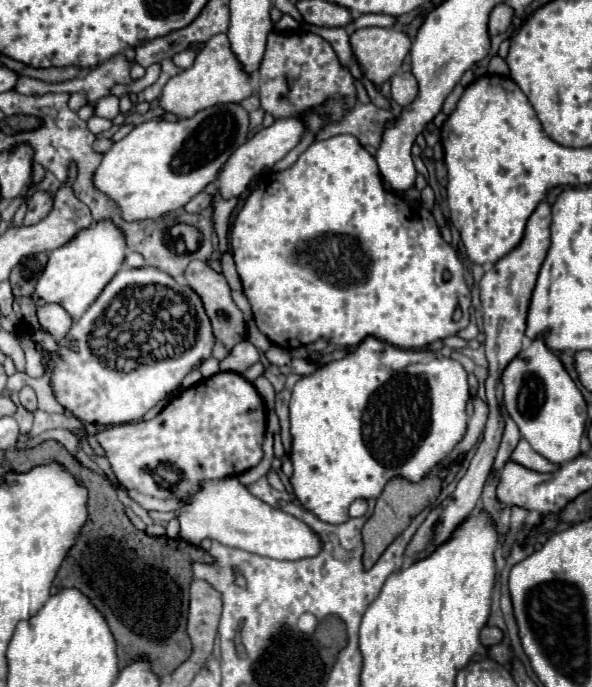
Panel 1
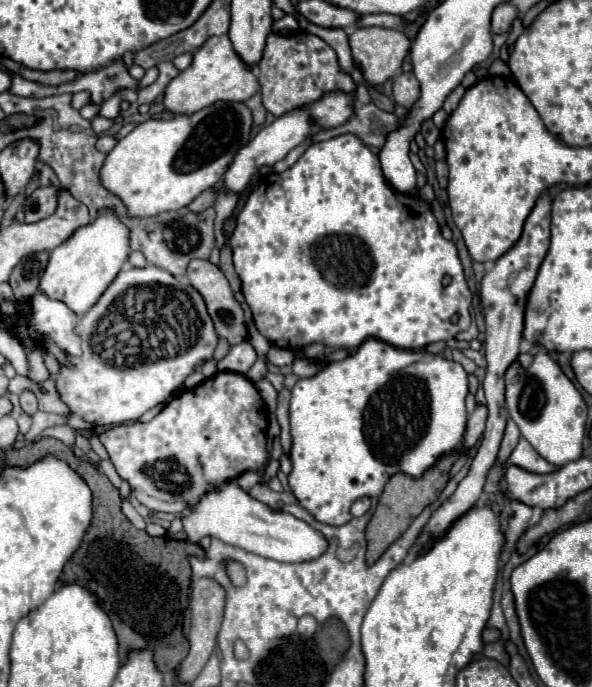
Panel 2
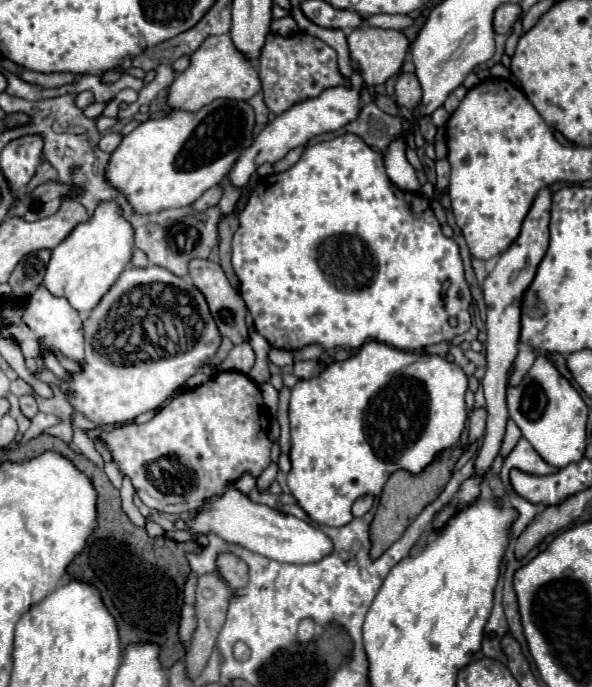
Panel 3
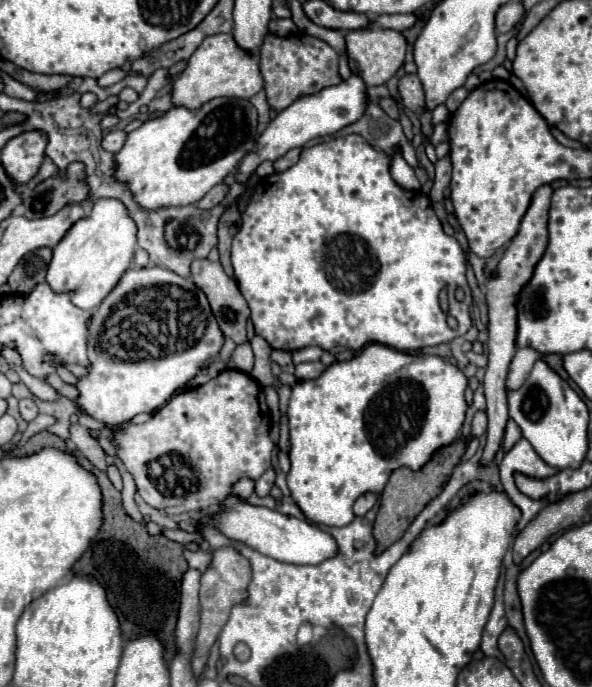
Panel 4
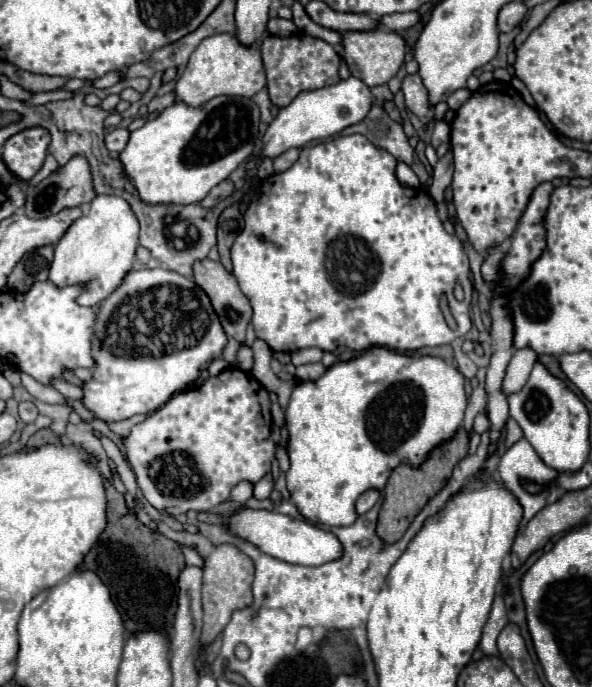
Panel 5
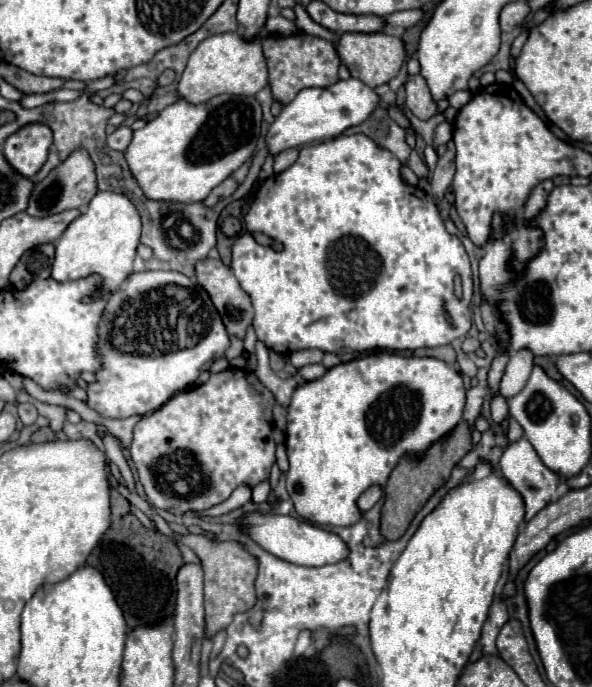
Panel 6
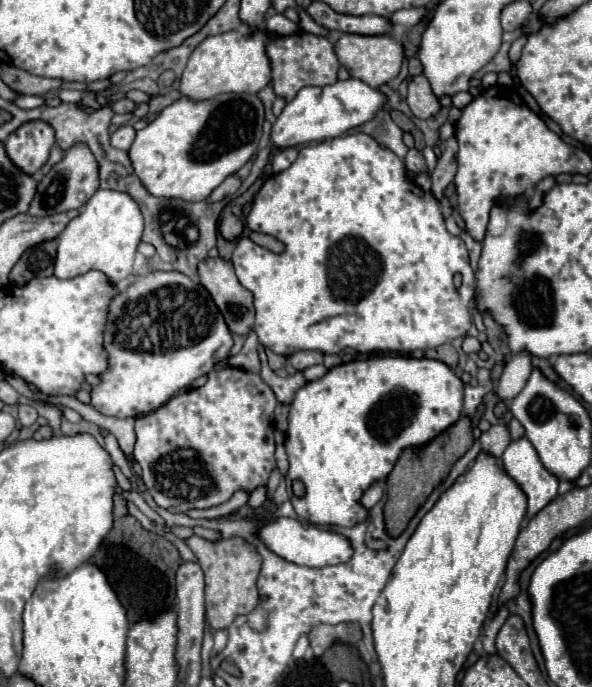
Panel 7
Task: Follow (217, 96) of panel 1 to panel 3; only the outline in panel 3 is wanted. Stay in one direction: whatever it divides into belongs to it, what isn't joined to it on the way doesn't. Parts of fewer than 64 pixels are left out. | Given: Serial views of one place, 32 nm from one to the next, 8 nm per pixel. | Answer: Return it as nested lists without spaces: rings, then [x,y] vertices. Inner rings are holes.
[[[208,36],[204,44],[192,54],[190,66],[180,72],[174,82],[168,86],[166,104],[170,110],[198,112],[206,104],[224,98],[224,100],[250,100],[256,92],[260,92],[260,80],[254,62],[246,60],[232,44],[230,36]]]

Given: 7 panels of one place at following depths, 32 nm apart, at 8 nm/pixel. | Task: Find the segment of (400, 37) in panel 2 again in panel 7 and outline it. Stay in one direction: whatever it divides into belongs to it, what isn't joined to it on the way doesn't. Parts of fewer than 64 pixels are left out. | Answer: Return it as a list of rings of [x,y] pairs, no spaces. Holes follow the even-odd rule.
[[[342,34],[336,44],[336,56],[340,60],[342,66],[348,68],[352,78],[358,78],[362,82],[366,82],[372,88],[378,88],[382,84],[386,84],[388,80],[396,78],[404,60],[404,48],[402,44],[388,36],[388,34],[376,34],[376,36],[362,36],[362,34]]]

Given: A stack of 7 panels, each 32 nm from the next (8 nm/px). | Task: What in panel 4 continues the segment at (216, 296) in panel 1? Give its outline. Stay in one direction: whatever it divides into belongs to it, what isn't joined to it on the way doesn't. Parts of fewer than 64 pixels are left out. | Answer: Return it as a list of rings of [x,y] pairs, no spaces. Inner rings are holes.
[[[194,260],[192,280],[206,294],[222,334],[232,338],[236,344],[246,342],[246,320],[250,310],[236,282],[224,274],[220,262]]]

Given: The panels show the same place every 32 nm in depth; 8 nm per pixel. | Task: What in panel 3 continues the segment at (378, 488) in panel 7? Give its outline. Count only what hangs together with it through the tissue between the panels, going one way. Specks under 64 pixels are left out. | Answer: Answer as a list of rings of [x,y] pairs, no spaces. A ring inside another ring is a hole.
[[[362,496],[362,498],[358,498],[356,502],[354,502],[354,506],[352,506],[352,514],[358,518],[358,516],[364,516],[370,508],[372,508],[372,496]]]

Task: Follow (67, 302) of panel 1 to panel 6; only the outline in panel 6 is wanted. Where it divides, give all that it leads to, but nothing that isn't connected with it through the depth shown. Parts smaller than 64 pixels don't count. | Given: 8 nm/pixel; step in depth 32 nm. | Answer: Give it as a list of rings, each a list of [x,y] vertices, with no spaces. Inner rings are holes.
[[[98,192],[88,204],[88,212],[78,216],[58,238],[56,258],[50,276],[56,282],[72,282],[98,274],[100,284],[92,294],[82,298],[84,304],[90,304],[96,298],[104,298],[118,290],[122,282],[130,276],[138,242],[140,242],[140,216],[132,202],[124,194]]]

